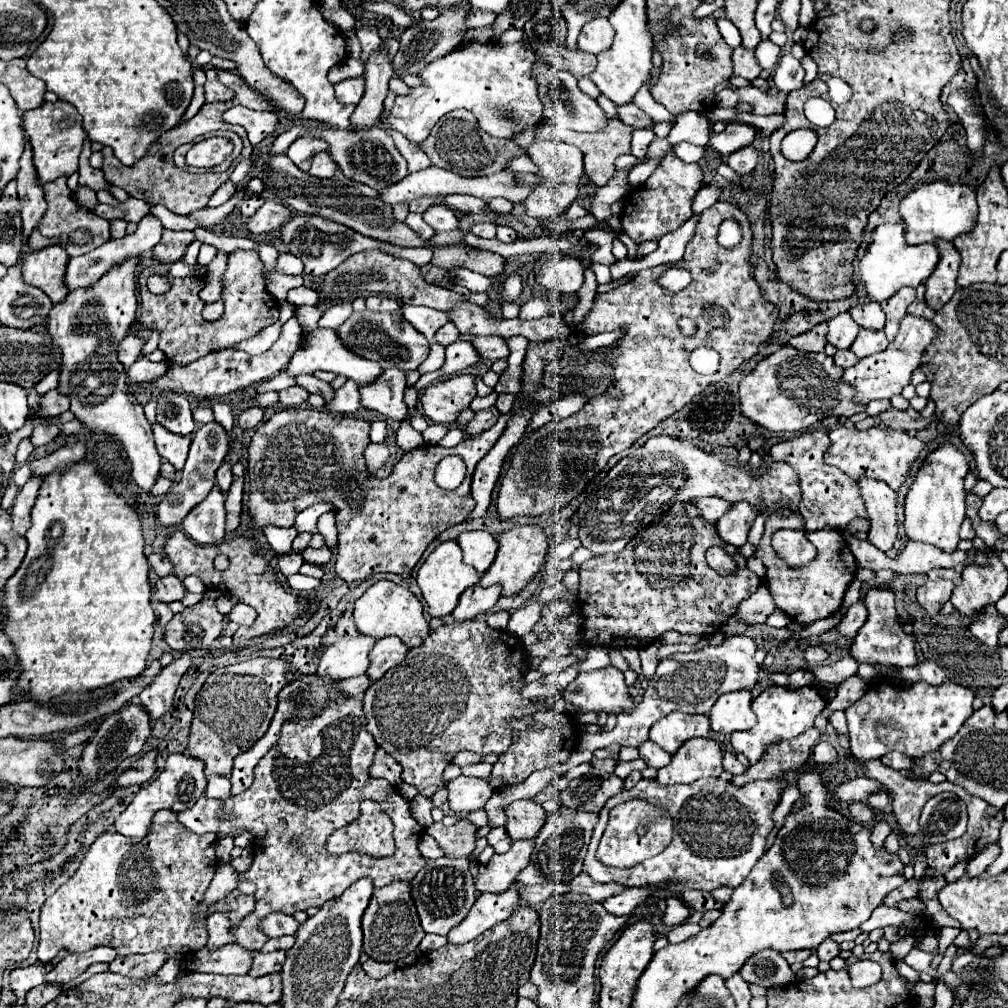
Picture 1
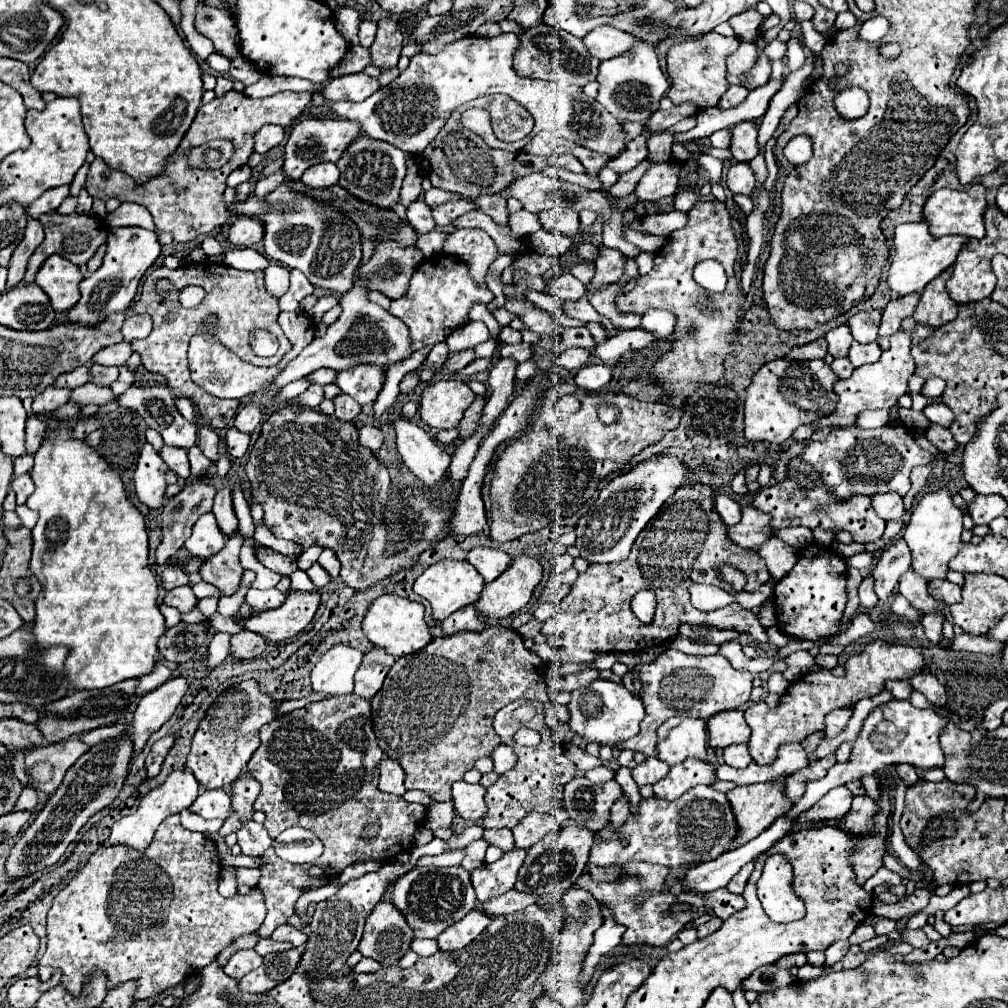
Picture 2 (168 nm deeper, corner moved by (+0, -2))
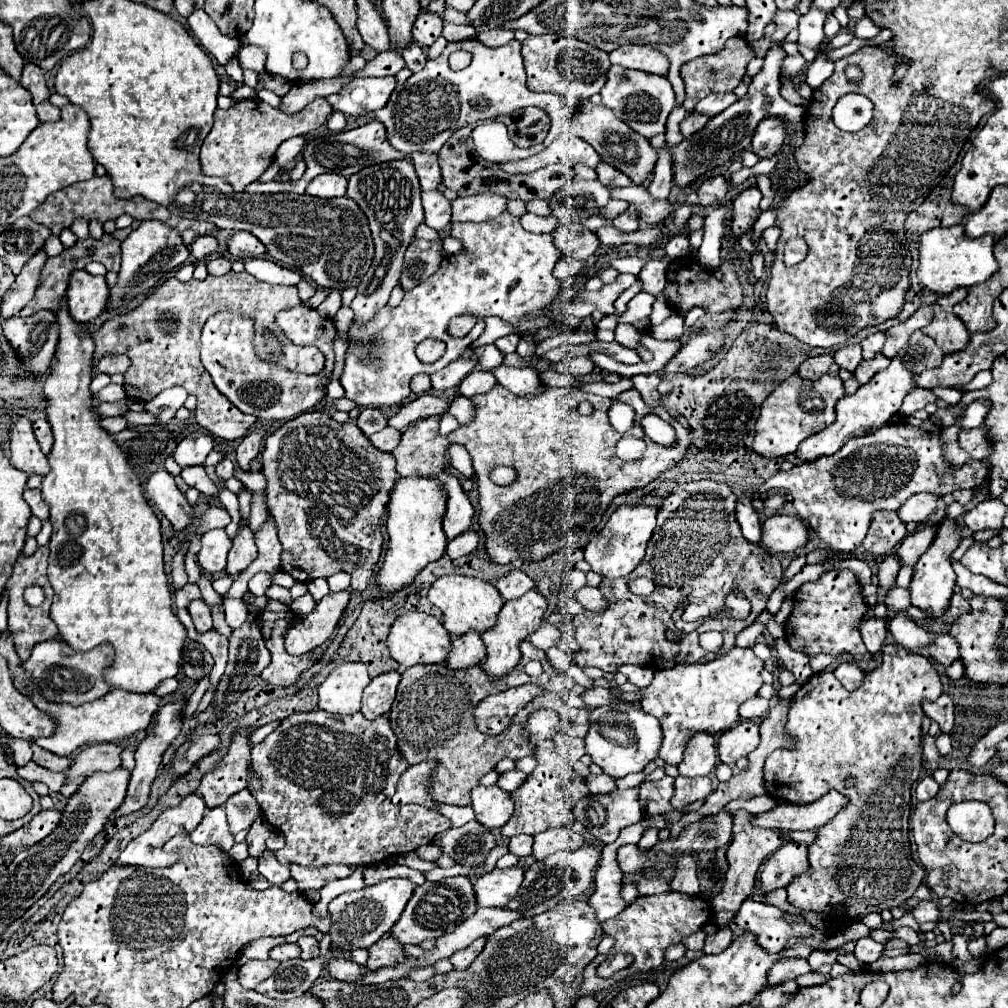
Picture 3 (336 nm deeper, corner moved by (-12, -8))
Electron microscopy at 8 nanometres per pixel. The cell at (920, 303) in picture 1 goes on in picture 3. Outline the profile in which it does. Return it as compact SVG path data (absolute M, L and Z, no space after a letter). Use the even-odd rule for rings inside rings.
M917 330L909 338L909 344L903 350L901 360L905 360L905 364L907 364L905 368L909 368L909 372L921 374L923 370L937 368L937 364L941 364L941 360L943 360L943 352L937 348L933 338L925 336L923 332Z

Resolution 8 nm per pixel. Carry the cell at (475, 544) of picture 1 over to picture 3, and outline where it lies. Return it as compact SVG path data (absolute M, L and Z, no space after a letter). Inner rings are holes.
M513 570L511 574L499 578L495 582L499 594L505 598L505 600L515 600L515 598L521 598L525 592L533 590L535 588L535 582L521 570Z

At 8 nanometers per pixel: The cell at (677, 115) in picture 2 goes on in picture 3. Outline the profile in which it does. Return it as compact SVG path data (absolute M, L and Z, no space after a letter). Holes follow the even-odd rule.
M713 92L713 94L709 94L707 98L703 98L703 100L697 104L695 112L701 112L701 114L707 114L709 118L713 118L713 116L717 116L719 112L723 112L727 106L731 106L733 102L737 102L735 92L725 92L725 94Z

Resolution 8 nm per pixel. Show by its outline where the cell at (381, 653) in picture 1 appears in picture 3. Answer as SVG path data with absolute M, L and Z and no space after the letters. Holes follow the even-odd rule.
M387 672L369 682L363 692L361 712L367 720L375 720L377 716L385 716L391 710L399 684L399 672Z

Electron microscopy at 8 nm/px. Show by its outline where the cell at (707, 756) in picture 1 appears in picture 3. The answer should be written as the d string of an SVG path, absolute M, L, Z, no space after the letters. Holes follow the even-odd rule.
M677 776L675 778L675 796L671 804L681 810L683 806L689 806L693 802L701 802L711 794L711 780L709 778L685 778Z

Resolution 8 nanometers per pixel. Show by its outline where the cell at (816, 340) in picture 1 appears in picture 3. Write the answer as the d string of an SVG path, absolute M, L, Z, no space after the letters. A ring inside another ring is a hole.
M833 354L807 358L799 366L799 376L805 378L805 380L817 380L817 378L821 378L825 374L829 374L829 376L837 376L839 374L839 366L833 362Z

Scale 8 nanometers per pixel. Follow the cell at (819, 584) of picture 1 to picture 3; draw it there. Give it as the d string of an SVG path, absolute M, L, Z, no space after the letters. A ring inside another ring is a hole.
M829 570L819 580L803 584L793 594L793 612L785 622L785 640L797 652L807 656L815 654L851 654L855 660L871 660L861 634L859 622L867 614L869 606L861 594L861 586L851 570Z

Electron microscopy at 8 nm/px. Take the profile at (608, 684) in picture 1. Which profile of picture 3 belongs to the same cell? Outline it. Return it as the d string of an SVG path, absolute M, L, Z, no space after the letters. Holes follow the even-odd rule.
M611 704L591 710L591 728L585 736L587 754L611 778L623 778L631 772L641 772L657 758L661 748L659 720L645 714L637 704Z

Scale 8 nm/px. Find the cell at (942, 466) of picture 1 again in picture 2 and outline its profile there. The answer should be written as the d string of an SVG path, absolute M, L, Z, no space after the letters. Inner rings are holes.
M949 488L925 494L911 512L911 520L905 528L905 542L911 548L913 570L925 576L927 580L945 578L949 560L957 554L963 532L963 512L953 504L953 494Z

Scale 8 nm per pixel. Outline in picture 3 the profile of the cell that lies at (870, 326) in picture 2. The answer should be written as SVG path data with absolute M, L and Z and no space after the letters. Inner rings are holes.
M877 332L877 334L871 334L867 336L863 342L861 342L861 348L863 348L863 360L871 360L885 344L885 334L883 332Z

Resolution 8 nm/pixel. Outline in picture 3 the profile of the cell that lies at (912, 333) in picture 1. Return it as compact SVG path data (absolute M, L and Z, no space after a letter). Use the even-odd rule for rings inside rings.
M895 356L889 364L889 368L877 372L867 384L859 386L859 390L853 394L853 396L845 396L837 402L835 406L835 422L829 424L825 430L821 430L819 434L813 434L809 436L807 440L803 440L795 452L795 456L801 460L801 462L813 462L821 456L829 456L829 454L835 454L851 436L865 436L869 434L871 430L875 428L881 428L887 424L887 420L899 412L901 404L903 404L903 398L915 390L915 384L913 384L913 374L907 372L907 368L903 366L903 360L899 356Z

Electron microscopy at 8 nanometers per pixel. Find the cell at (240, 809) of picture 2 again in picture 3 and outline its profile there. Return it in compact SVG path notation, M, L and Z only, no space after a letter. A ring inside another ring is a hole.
M257 816L255 822L251 824L247 840L245 840L249 846L249 856L259 858L259 854L265 850L265 840L269 838L269 834L271 834L271 826L265 822L263 816Z

